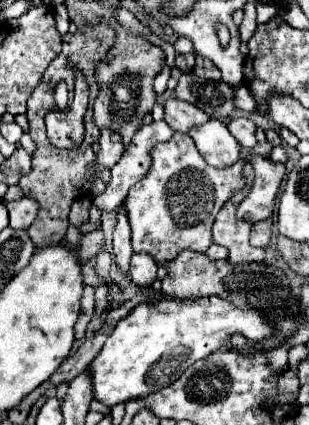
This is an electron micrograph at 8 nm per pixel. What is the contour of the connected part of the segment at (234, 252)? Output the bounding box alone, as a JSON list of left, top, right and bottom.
[213,211,265,265]

